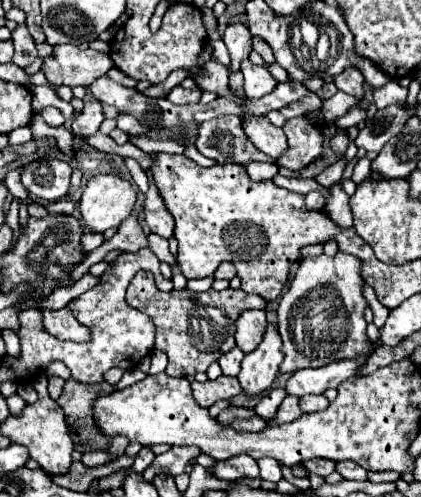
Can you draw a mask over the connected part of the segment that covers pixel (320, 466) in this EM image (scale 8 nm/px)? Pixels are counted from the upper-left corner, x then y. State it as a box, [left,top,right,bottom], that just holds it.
[303,459,335,477]

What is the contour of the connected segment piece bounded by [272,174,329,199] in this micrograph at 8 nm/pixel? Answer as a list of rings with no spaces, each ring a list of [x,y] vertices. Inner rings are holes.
[[[277,174],[272,181],[281,188],[287,188],[287,190],[301,195],[307,195],[310,191],[317,190],[321,191],[321,195],[325,199],[329,197],[329,189],[323,189],[321,185],[317,185],[317,181],[314,178],[288,178]]]

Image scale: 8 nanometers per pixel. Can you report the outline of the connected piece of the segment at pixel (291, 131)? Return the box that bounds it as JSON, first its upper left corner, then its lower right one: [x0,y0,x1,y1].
[277,117,323,171]

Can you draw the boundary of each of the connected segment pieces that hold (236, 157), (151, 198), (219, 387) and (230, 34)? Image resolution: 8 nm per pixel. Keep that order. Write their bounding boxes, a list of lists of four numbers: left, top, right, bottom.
[[195,115,275,165],[145,173,173,239],[191,375,241,409],[223,23,253,71]]

